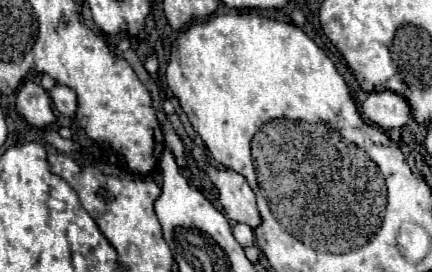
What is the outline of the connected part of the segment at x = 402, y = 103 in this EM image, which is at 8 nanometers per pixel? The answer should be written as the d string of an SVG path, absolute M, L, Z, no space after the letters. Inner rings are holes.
M392 90L372 92L362 104L362 112L368 120L372 120L384 130L402 128L412 118L408 100Z

